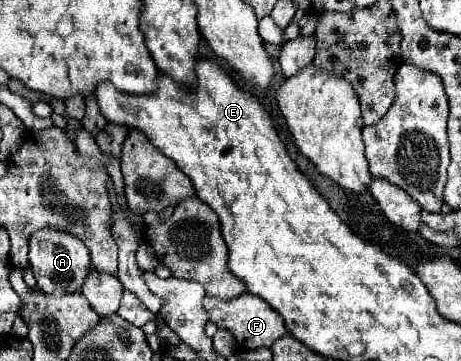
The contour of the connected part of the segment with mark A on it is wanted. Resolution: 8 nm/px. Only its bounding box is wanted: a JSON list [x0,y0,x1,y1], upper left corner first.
[29,228,91,296]

